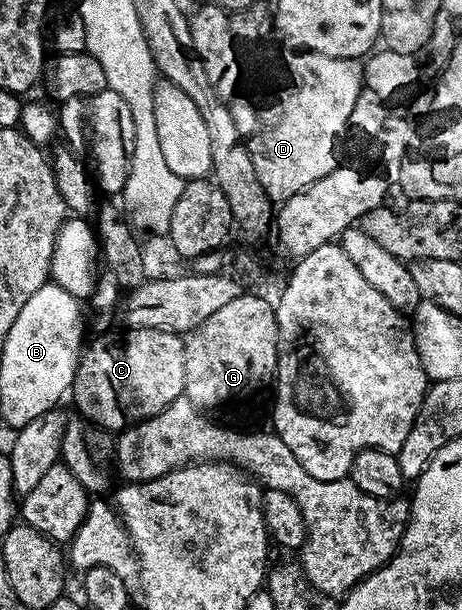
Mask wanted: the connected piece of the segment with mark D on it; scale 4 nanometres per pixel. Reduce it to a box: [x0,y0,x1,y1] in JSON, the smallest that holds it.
[231,50,365,202]

